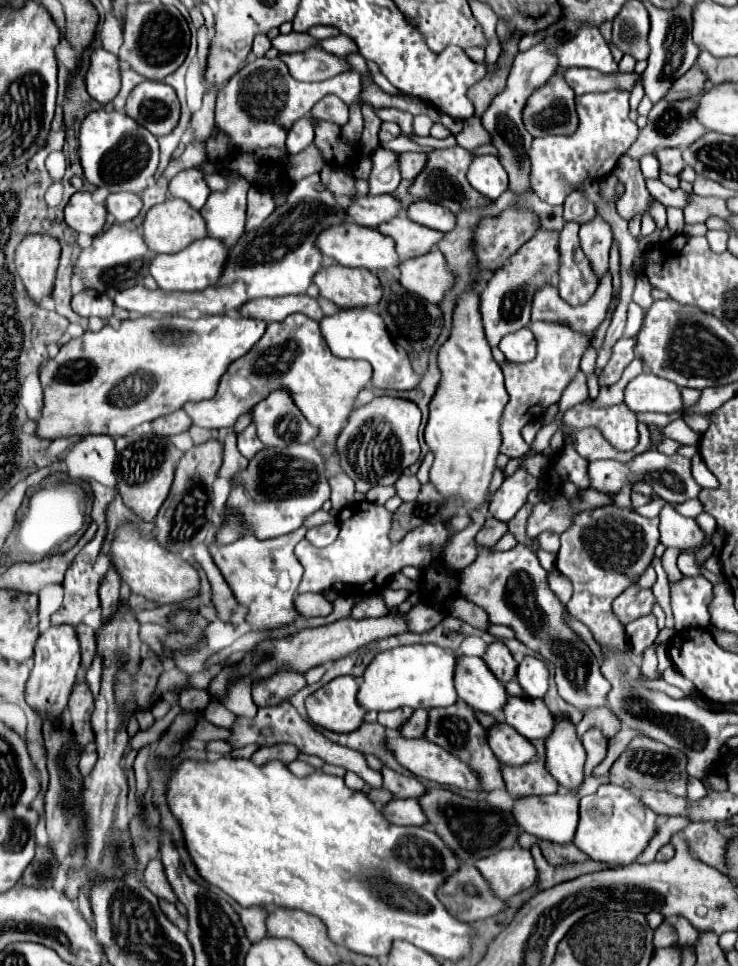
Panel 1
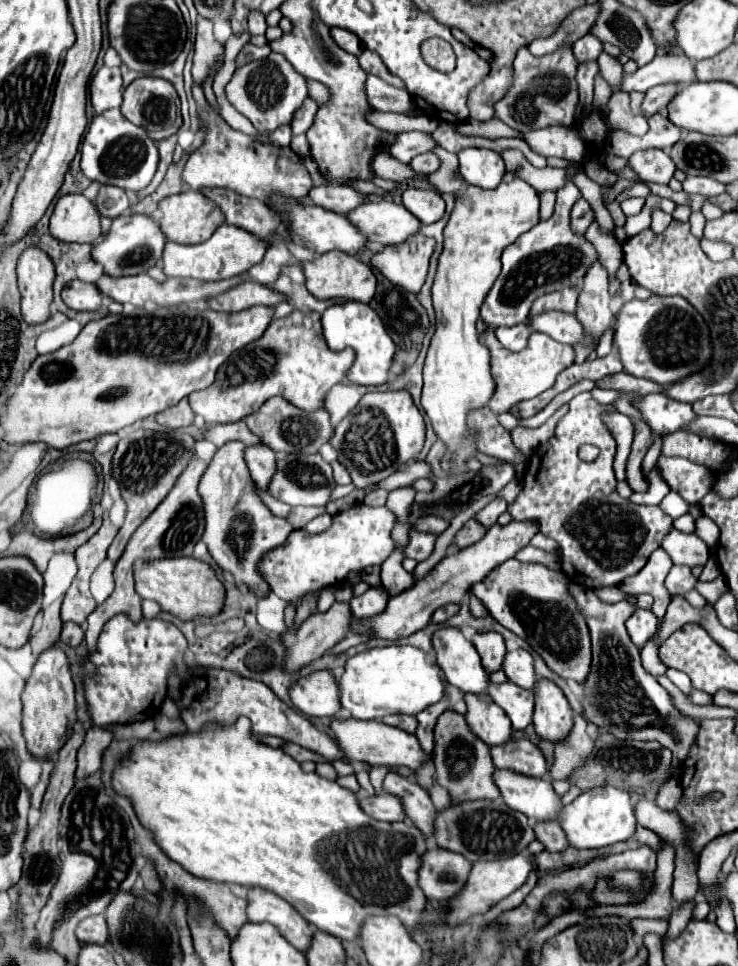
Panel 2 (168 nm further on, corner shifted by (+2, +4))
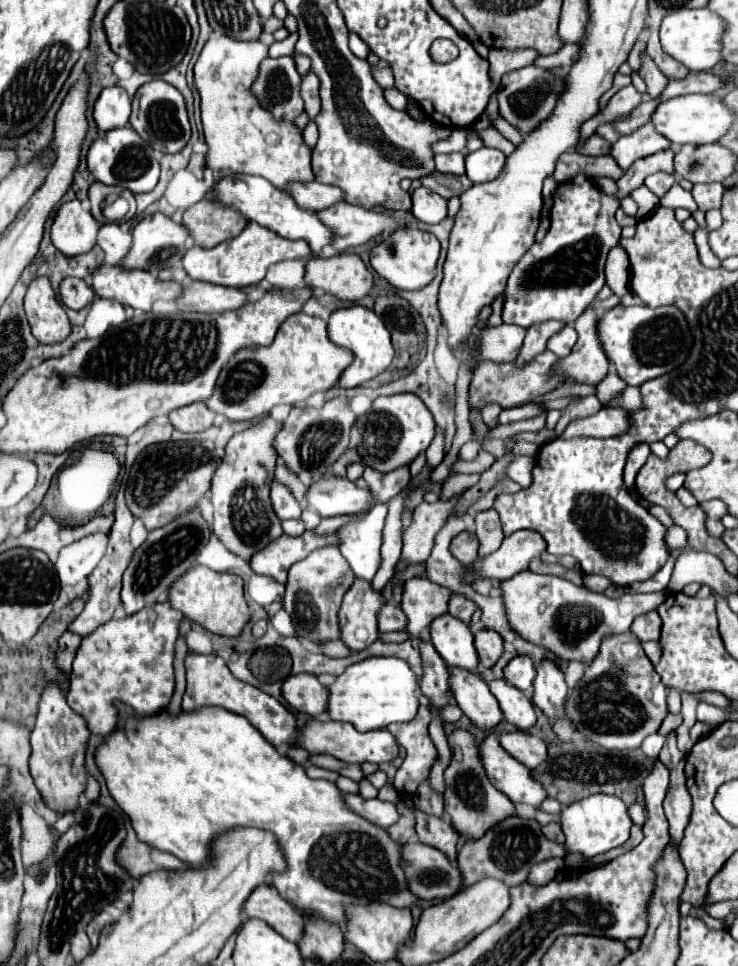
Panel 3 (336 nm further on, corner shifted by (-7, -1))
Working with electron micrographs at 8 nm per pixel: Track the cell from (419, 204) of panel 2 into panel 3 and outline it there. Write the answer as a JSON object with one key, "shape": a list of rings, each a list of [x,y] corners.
{"shape":[[[417,187],[411,193],[411,213],[421,221],[421,223],[439,223],[447,217],[447,199],[443,199],[439,193],[433,193],[425,187]]]}

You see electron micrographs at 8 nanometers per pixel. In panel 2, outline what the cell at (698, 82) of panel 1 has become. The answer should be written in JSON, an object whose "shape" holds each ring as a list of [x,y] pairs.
{"shape":[[[662,84],[662,86],[654,86],[646,92],[646,98],[644,98],[644,114],[646,116],[652,116],[656,114],[658,110],[666,108],[666,104],[670,104],[670,100],[676,96],[676,92],[680,90],[678,84]]]}

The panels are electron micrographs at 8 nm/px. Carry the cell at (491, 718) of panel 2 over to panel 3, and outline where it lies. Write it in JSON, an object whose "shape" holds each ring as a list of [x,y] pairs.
{"shape":[[[449,669],[451,673],[451,693],[455,693],[455,701],[461,707],[461,711],[481,729],[491,731],[503,717],[493,693],[489,691],[489,685],[483,681],[479,673],[467,673],[465,669]]]}

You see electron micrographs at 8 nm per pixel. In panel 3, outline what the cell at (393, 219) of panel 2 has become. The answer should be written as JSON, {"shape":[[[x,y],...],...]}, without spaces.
{"shape":[[[343,201],[343,205],[333,205],[331,209],[325,209],[319,213],[331,229],[335,229],[335,251],[345,251],[349,247],[363,245],[375,237],[389,235],[395,229],[403,227],[393,213],[375,213],[357,205],[349,205]]]}

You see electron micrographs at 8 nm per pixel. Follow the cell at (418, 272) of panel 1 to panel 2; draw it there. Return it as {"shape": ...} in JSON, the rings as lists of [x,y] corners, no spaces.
{"shape":[[[422,234],[412,236],[402,246],[386,246],[372,258],[372,264],[396,286],[408,292],[420,292],[424,286],[434,240]]]}

